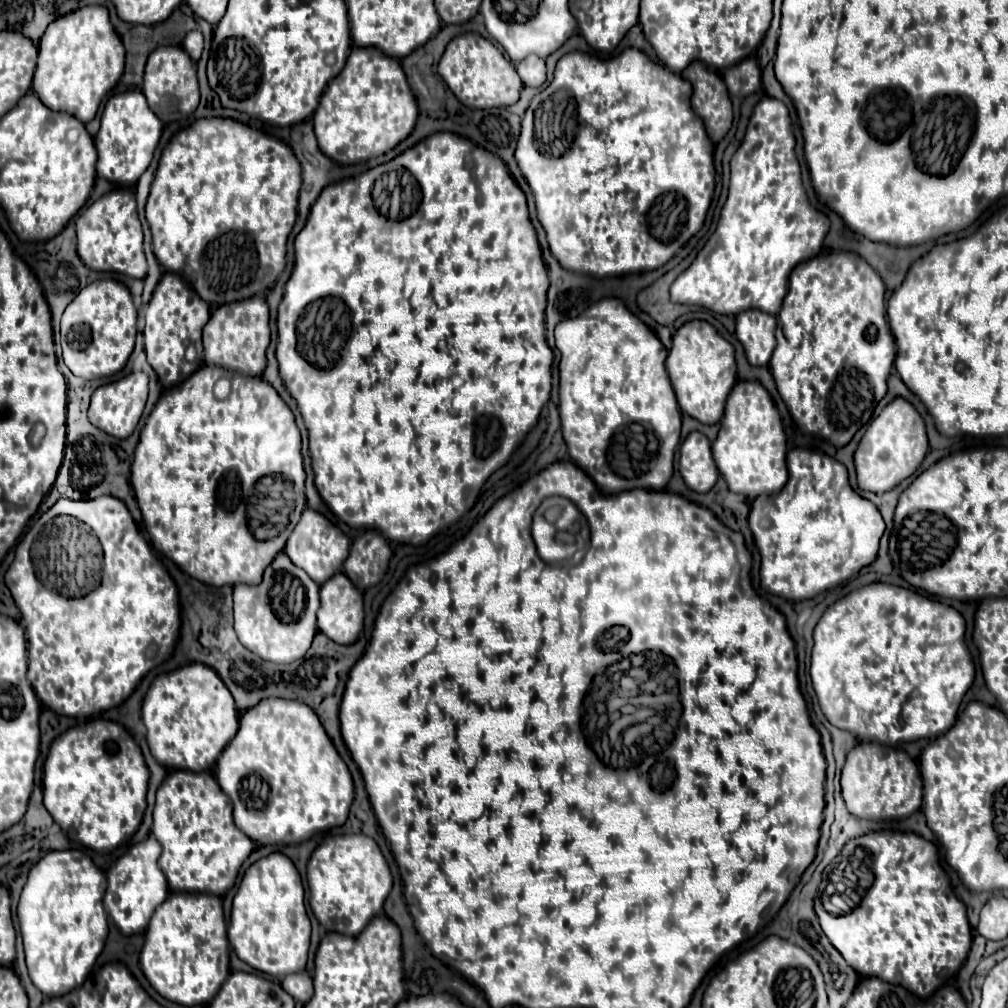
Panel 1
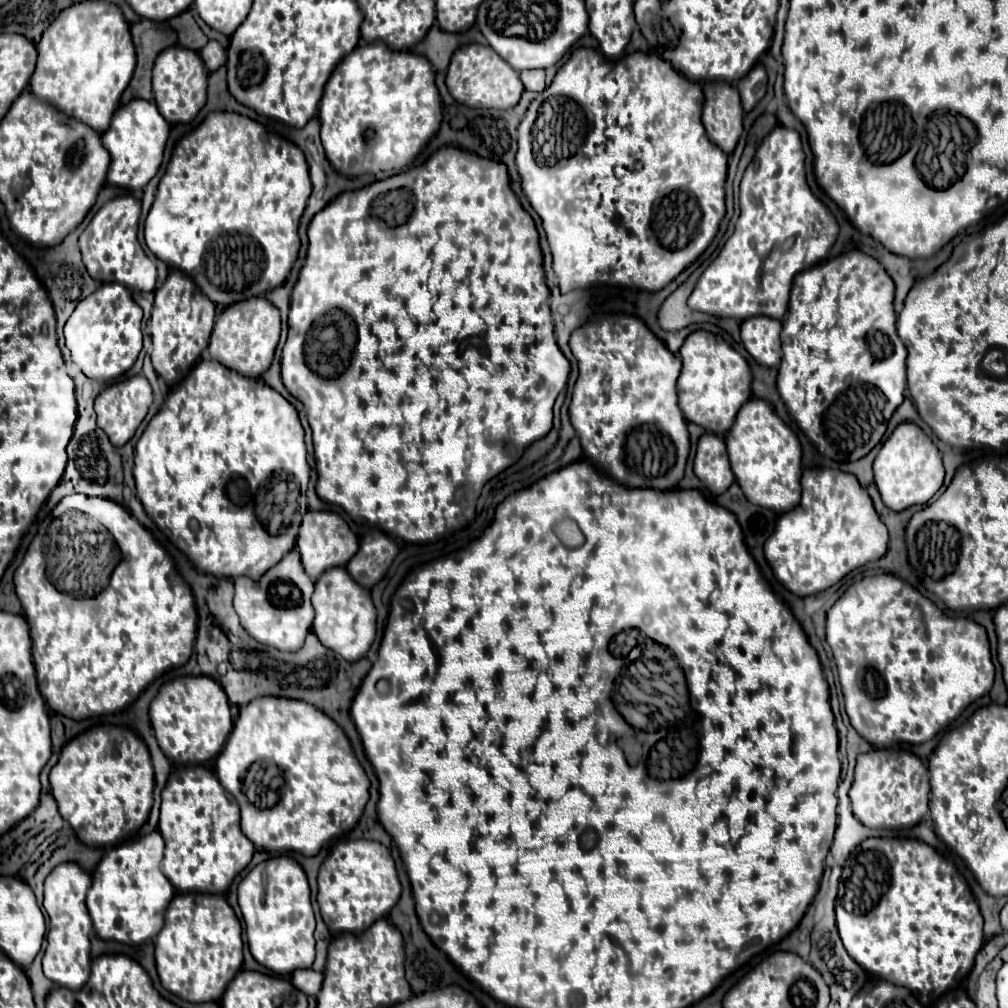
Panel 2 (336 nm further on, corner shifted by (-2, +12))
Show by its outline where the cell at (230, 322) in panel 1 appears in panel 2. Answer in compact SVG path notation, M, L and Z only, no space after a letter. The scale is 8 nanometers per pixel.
M254 296L236 304L230 304L216 320L210 336L210 356L220 364L240 372L248 378L262 376L272 364L274 350L280 338L280 310L262 296Z

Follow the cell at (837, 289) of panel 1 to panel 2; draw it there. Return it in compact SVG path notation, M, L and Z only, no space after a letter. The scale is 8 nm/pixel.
M850 250L796 276L790 292L788 314L782 320L782 362L776 386L780 398L798 422L800 430L814 442L822 456L836 462L854 462L866 456L884 436L886 424L906 394L906 348L896 334L896 312L892 306L894 282L884 266L864 254Z

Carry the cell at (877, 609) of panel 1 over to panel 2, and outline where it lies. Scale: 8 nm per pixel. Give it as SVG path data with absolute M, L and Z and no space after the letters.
M868 576L836 600L826 616L826 642L832 648L850 724L874 748L890 748L898 742L922 744L960 716L994 682L994 664L984 626L965 616L949 616L936 608L908 582L892 576Z

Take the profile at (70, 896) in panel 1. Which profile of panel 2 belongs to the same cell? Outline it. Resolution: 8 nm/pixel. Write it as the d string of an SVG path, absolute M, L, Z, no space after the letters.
M76 862L58 864L44 880L44 908L48 912L48 946L42 958L42 968L46 978L70 990L82 988L90 974L92 920L86 908L86 892L90 884L92 876L86 874Z

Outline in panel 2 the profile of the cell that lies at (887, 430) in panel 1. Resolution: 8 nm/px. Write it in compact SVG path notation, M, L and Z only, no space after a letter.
M902 422L894 428L888 440L882 444L874 464L874 482L882 496L882 502L890 510L904 510L912 504L926 504L944 482L942 456L932 440L912 422Z

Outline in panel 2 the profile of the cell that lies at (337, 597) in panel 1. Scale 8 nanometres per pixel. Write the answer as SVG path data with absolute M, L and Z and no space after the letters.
M330 568L316 580L312 606L316 610L312 632L316 632L324 646L332 648L348 662L356 662L366 656L376 638L376 608L366 588L356 584L344 568Z

